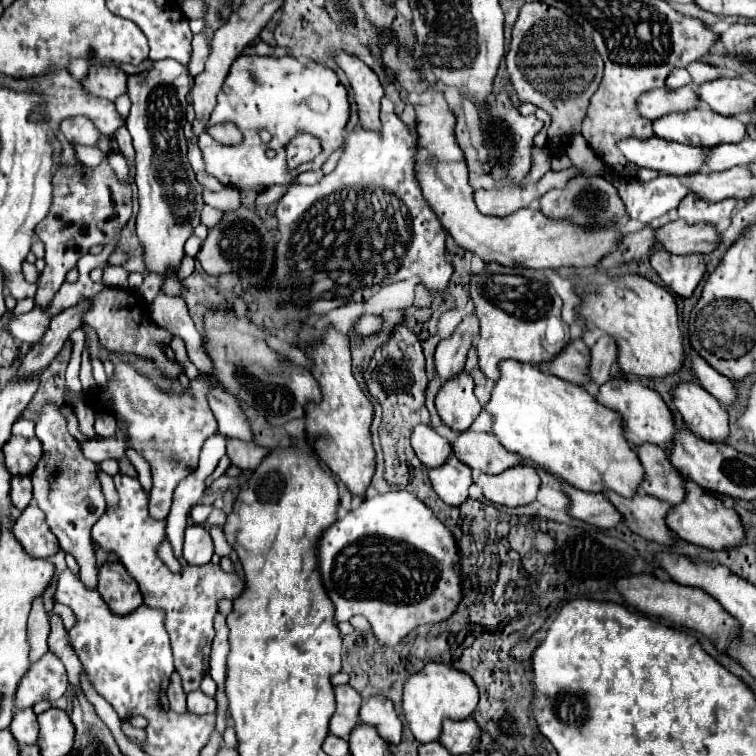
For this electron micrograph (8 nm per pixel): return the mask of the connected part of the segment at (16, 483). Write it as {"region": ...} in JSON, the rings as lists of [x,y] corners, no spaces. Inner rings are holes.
{"region":[[[13,477],[11,479],[11,501],[13,505],[23,511],[33,499],[33,493],[31,493],[31,479],[29,477]]]}

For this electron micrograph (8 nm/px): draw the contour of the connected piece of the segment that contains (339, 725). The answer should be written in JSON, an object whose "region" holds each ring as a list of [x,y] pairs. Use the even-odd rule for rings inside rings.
{"region":[[[351,685],[335,687],[337,697],[337,711],[329,723],[333,735],[347,739],[353,727],[359,723],[359,709],[361,709],[361,695]]]}

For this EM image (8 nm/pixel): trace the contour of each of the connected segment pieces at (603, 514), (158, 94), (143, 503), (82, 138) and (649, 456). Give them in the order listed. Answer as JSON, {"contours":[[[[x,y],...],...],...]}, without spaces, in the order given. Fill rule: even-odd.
{"contours":[[[[563,485],[563,491],[571,501],[571,509],[569,509],[571,517],[591,523],[599,529],[611,529],[619,521],[623,521],[621,513],[613,507],[613,503],[607,497],[603,497],[603,493],[587,493],[573,489],[569,485]]],[[[161,59],[149,71],[129,77],[131,113],[127,117],[127,129],[135,147],[135,183],[139,187],[139,213],[137,213],[137,237],[143,247],[143,261],[149,273],[163,275],[161,293],[171,297],[183,297],[183,281],[177,277],[181,259],[185,257],[183,245],[193,235],[193,229],[201,225],[203,211],[203,187],[197,183],[195,173],[187,159],[187,141],[183,135],[187,95],[193,87],[193,77],[187,67],[175,59]],[[173,269],[173,275],[167,271]]],[[[115,475],[115,487],[119,491],[119,507],[105,511],[93,525],[93,541],[107,551],[119,555],[125,569],[139,583],[145,605],[165,611],[165,629],[171,635],[171,647],[175,657],[175,669],[183,679],[185,693],[199,689],[201,679],[209,673],[211,643],[215,637],[213,617],[217,613],[217,601],[227,597],[235,599],[243,591],[243,581],[235,573],[225,573],[219,565],[186,565],[179,573],[173,573],[159,557],[157,547],[163,539],[165,521],[149,517],[147,501],[141,483],[127,475]]],[[[69,117],[61,121],[61,133],[67,137],[69,143],[81,145],[97,145],[99,131],[87,117]]],[[[649,443],[637,447],[637,455],[645,467],[645,481],[639,489],[671,505],[681,503],[685,499],[685,477],[671,465],[667,451]]]]}

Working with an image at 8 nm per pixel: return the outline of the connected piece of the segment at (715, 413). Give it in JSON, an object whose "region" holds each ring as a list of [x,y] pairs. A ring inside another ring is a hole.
{"region":[[[681,383],[673,393],[687,427],[703,441],[723,443],[729,437],[729,415],[719,401],[697,383]]]}

